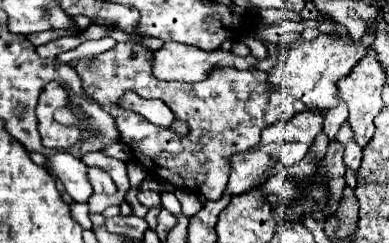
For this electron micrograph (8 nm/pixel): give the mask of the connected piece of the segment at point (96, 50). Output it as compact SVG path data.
M104 37L99 40L88 40L80 44L77 48L60 54L58 60L68 63L74 59L95 56L114 47L116 43L117 42L111 37Z

